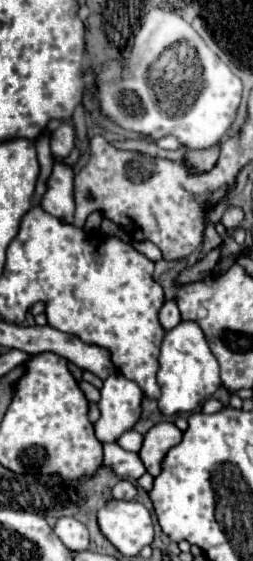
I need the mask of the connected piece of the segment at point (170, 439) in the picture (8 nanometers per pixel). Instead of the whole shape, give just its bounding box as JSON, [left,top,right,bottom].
[139,421,183,477]

